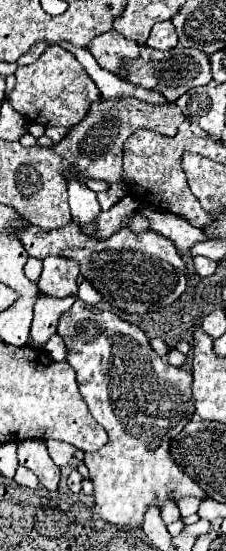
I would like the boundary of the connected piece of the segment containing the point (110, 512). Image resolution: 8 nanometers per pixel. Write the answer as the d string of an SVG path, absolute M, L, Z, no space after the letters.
M80 299L62 313L58 335L66 343L66 363L76 371L78 389L92 417L108 433L108 443L102 449L84 453L100 517L114 525L140 527L144 513L152 505L162 507L166 501L182 497L206 499L206 493L170 455L172 437L196 413L192 373L162 361L142 329L110 311L98 311Z

